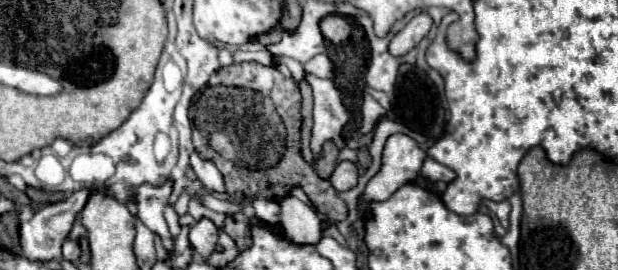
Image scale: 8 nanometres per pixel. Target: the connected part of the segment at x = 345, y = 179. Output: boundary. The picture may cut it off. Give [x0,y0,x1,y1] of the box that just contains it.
[329,161,357,191]

